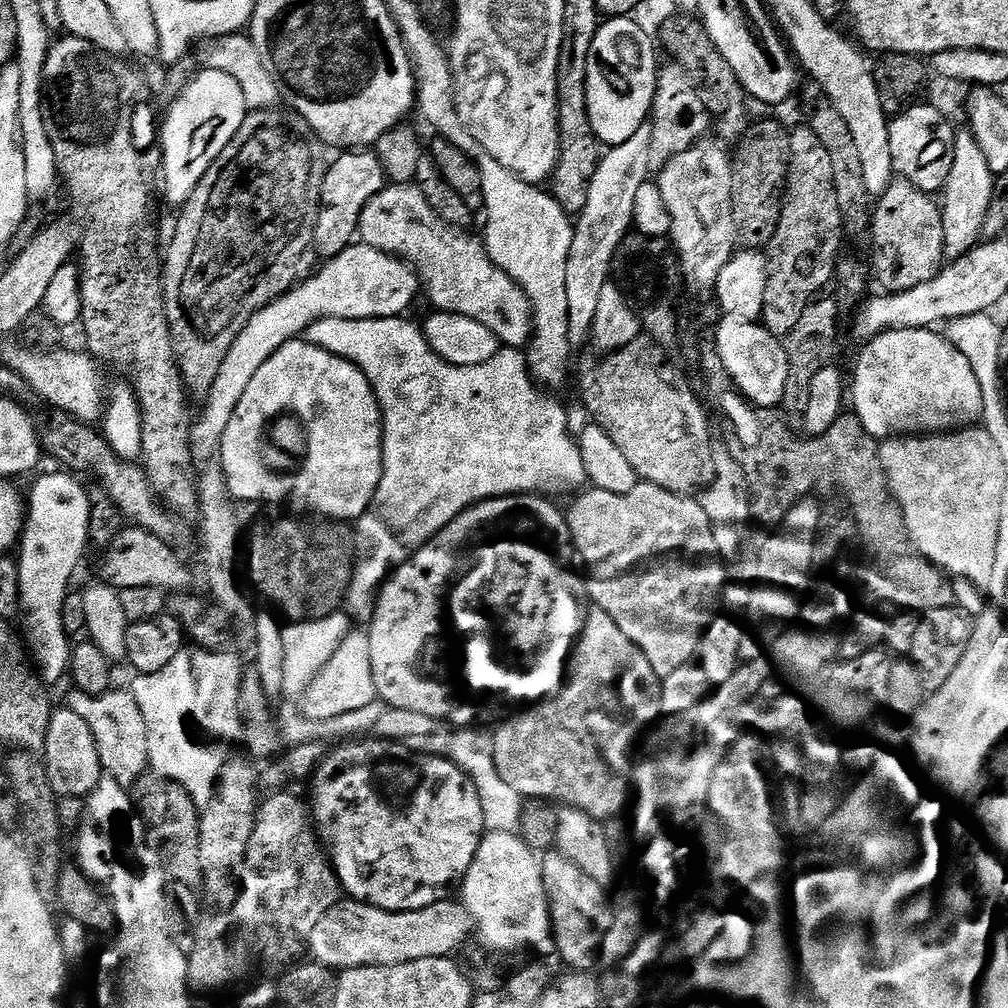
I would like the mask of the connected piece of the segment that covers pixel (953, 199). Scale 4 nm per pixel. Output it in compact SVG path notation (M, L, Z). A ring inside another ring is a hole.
M968 130L967 132L957 131L954 166L950 166L948 181L944 183L942 189L945 257L965 256L970 249L981 243L986 210L990 210L990 198L994 194L995 185L996 176L977 137Z

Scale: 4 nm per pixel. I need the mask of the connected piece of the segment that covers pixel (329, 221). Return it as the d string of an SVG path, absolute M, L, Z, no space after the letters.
M344 150L339 153L340 157L336 161L327 165L324 173L324 181L322 182L322 190L320 191L320 213L318 213L318 222L316 229L312 235L312 243L314 252L323 258L331 258L342 254L342 250L346 250L357 239L360 230L360 219L362 218L362 210L366 210L366 206L370 202L370 198L374 198L389 183L388 173L385 171L383 160L372 150Z

